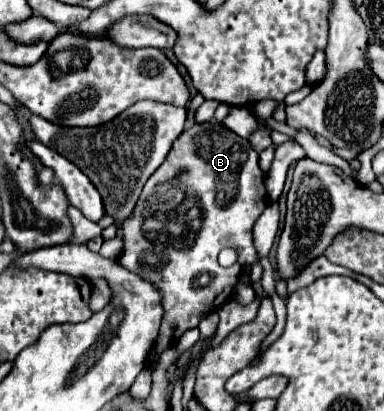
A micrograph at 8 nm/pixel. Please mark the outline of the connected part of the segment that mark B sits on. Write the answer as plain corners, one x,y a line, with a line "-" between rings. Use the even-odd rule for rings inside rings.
196,123
184,129
172,145
168,159
152,173
146,181
142,195
136,203
132,219
124,221
124,251
120,263
138,273
140,277
158,283
162,291
164,319
162,333
156,341
154,351
168,349
186,329
198,327
204,313
216,311
230,297
244,265
256,261
252,245
252,225
266,207
264,173
258,167
258,153
250,147
248,139
238,137
222,123
-
224,247
238,249
238,263
224,269
218,265
218,253

